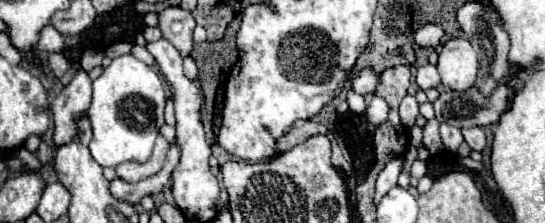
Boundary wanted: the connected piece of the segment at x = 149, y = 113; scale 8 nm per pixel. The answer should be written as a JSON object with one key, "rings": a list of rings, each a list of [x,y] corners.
{"rings":[[[132,54],[118,56],[112,60],[108,68],[92,82],[92,104],[88,108],[88,120],[92,124],[92,142],[90,142],[90,152],[94,160],[100,166],[118,166],[122,162],[146,162],[152,154],[154,140],[164,124],[164,104],[166,104],[166,92],[164,92],[164,82],[160,74],[146,66],[144,62],[136,60]]]}

